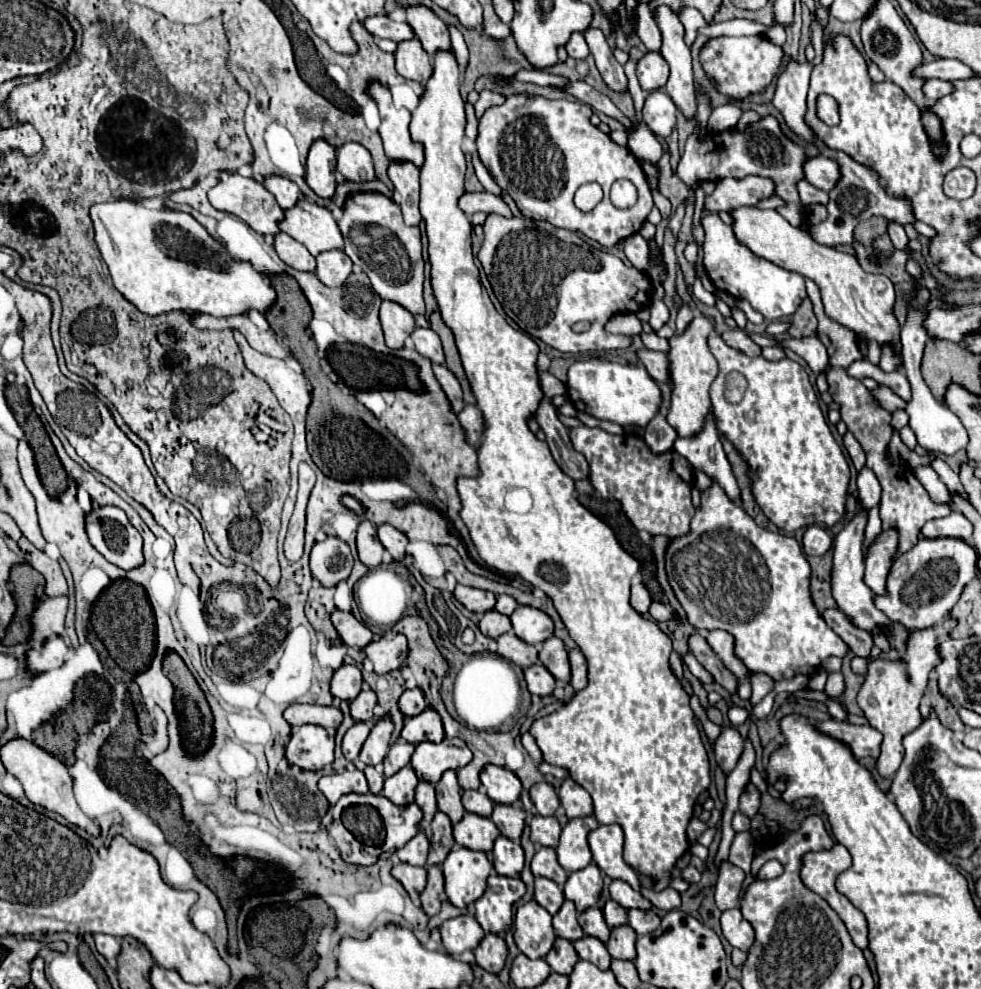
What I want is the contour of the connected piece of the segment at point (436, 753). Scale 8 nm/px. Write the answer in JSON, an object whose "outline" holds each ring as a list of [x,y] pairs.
{"outline":[[[444,737],[440,743],[418,743],[412,755],[412,769],[420,781],[436,785],[444,771],[464,767],[472,761],[472,751],[462,739]]]}

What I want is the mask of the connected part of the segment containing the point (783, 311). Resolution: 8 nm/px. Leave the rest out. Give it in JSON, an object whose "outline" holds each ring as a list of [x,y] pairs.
{"outline":[[[718,213],[704,215],[700,223],[704,229],[704,243],[702,243],[704,269],[716,289],[720,289],[736,299],[746,299],[768,321],[778,321],[778,319],[790,317],[798,309],[798,305],[806,297],[804,277],[800,273],[786,271],[786,269],[754,255],[750,249],[742,247],[734,239],[732,229],[718,217]]]}

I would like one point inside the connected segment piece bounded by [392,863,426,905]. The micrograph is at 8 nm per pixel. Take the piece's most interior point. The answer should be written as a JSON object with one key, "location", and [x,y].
{"location":[413,878]}

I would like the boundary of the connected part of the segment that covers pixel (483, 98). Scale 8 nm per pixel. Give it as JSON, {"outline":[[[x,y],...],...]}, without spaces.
{"outline":[[[482,91],[480,93],[480,99],[474,103],[474,113],[480,119],[486,113],[486,109],[490,109],[494,105],[502,105],[502,103],[504,103],[504,97],[502,95],[498,95],[494,91]]]}

